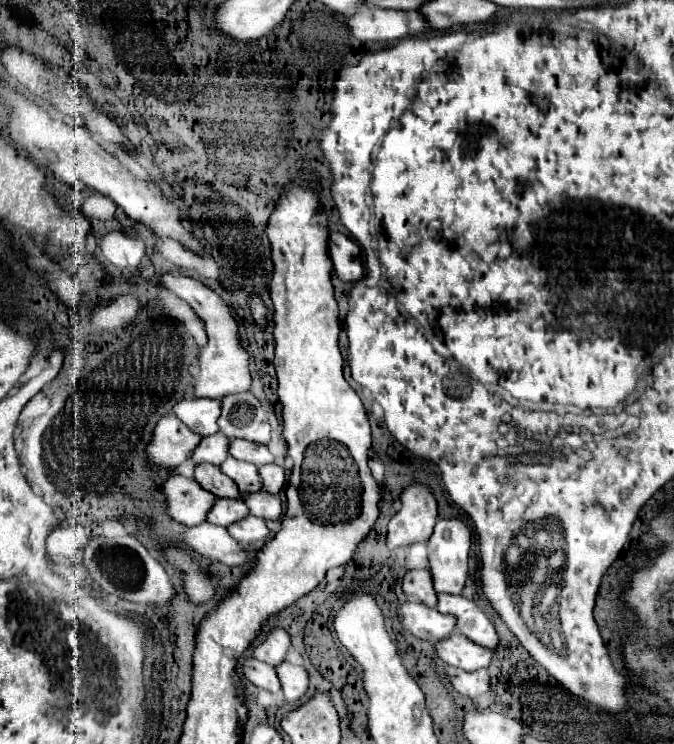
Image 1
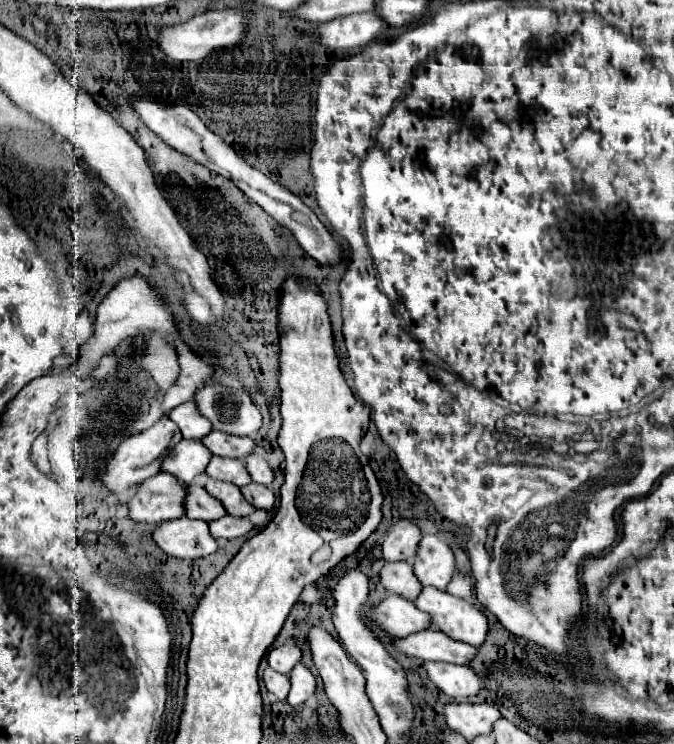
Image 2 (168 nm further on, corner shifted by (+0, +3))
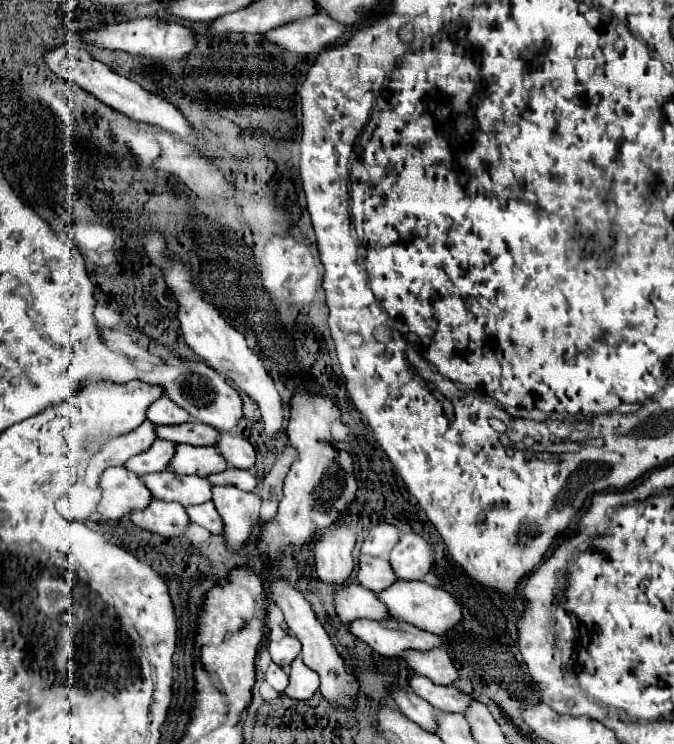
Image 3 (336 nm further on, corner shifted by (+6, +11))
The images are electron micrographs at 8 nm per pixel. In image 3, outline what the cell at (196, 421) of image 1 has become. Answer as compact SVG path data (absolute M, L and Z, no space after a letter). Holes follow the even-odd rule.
M160 397L148 407L146 419L152 421L154 425L180 425L188 421L190 415L184 409L180 409L174 401L170 401L168 397Z

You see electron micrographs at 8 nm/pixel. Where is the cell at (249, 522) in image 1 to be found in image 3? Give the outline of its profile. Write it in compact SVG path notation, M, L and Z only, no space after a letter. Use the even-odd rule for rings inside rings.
M212 501L202 503L202 505L186 507L186 513L188 513L190 521L202 525L202 527L208 529L212 535L220 535L220 531L222 531L222 521L220 521L220 515L216 513Z

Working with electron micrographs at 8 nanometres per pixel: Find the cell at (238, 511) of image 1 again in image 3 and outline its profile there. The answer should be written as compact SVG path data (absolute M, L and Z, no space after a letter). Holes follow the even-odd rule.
M160 471L142 475L144 485L156 499L162 501L176 501L184 507L200 505L212 499L212 491L206 479L202 477L188 477L188 475L176 475L174 471Z

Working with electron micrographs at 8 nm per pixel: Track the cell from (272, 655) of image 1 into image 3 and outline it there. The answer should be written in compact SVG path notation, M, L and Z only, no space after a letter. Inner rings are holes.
M286 635L282 637L280 641L270 641L268 643L268 649L270 649L270 655L272 655L272 661L280 667L288 667L290 661L296 659L296 655L300 655L300 641L292 635Z

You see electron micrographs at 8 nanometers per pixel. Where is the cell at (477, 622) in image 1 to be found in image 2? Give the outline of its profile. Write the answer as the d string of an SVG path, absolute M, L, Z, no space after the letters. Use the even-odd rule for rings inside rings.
M424 587L414 605L432 615L432 625L456 641L480 647L488 635L488 619L472 603L440 589Z

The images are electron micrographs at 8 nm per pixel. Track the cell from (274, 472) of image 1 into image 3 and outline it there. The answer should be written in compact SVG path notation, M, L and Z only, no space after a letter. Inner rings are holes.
M222 433L218 437L216 449L220 449L220 455L232 467L238 467L238 469L252 469L254 467L256 451L244 437L234 437L234 435Z

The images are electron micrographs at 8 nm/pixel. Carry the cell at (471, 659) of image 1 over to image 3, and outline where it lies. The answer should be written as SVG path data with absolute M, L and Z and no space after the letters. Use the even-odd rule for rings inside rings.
M396 619L352 621L346 625L346 631L382 657L398 657L406 649L432 649L442 645L440 637Z

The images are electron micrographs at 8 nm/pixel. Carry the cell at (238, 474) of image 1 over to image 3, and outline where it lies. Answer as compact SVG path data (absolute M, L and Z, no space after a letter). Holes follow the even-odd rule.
M176 445L176 453L170 461L170 469L178 475L198 475L206 477L210 473L220 473L228 465L214 447L194 447L194 445Z

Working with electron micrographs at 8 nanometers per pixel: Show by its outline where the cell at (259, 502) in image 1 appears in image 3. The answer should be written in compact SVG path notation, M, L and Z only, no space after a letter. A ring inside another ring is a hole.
M224 469L222 473L214 473L214 475L208 475L206 477L210 485L234 485L242 491L254 491L256 485L258 485L258 479L252 471L248 469Z

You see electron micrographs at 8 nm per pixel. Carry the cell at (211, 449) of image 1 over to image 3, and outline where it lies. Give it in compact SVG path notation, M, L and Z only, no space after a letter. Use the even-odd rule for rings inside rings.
M156 439L152 449L138 453L138 457L132 457L124 467L128 467L132 473L138 473L138 475L166 471L168 465L170 465L170 459L174 455L174 449L176 449L176 443Z

